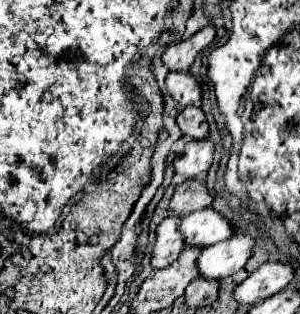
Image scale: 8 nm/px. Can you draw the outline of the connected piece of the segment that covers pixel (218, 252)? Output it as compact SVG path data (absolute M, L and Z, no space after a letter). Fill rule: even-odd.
M234 234L232 238L214 244L212 248L204 248L196 262L198 276L202 280L216 280L228 278L236 274L248 262L252 254L254 240L246 234Z

